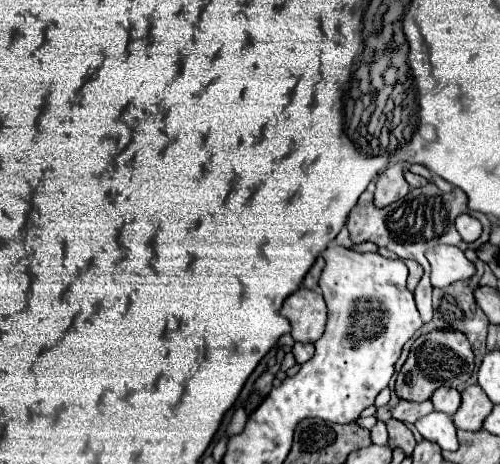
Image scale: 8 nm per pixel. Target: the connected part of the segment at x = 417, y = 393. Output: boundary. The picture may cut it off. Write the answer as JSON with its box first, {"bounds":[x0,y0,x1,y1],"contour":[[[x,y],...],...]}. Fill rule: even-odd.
{"bounds":[395,331,475,401],"contour":[[[429,331],[421,337],[415,339],[411,345],[409,357],[405,365],[399,371],[397,383],[395,383],[395,393],[401,399],[411,399],[411,401],[427,401],[431,399],[433,391],[437,387],[459,387],[463,385],[475,369],[475,355],[471,351],[471,345],[467,337],[461,331]]]}

